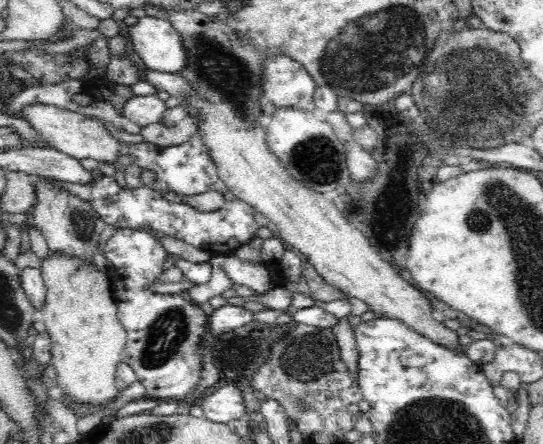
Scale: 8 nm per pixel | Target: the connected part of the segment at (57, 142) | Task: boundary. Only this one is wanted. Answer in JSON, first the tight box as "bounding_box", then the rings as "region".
{"bounding_box":[21,105,129,164],"region":[[[25,105],[21,111],[21,118],[29,122],[41,138],[56,151],[69,157],[82,160],[93,159],[97,162],[114,164],[119,162],[119,155],[129,153],[129,146],[120,143],[109,133],[101,120],[95,120],[69,109],[55,107],[55,105]]]}

